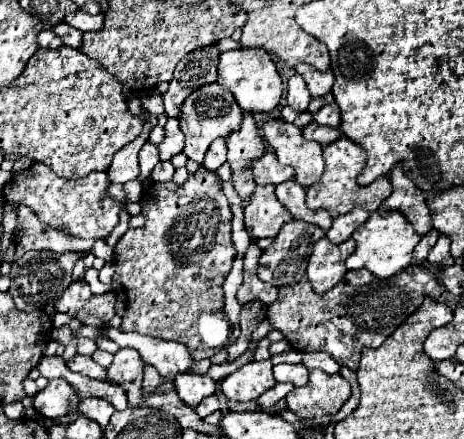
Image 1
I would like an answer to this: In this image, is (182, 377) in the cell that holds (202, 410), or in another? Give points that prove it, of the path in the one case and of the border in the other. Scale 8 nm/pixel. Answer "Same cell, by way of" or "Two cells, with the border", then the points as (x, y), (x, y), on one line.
Two cells, with the border (195, 407), (197, 407), (197, 404), (201, 403), (201, 400), (204, 400), (205, 398), (208, 398), (209, 396), (212, 396), (215, 393)

